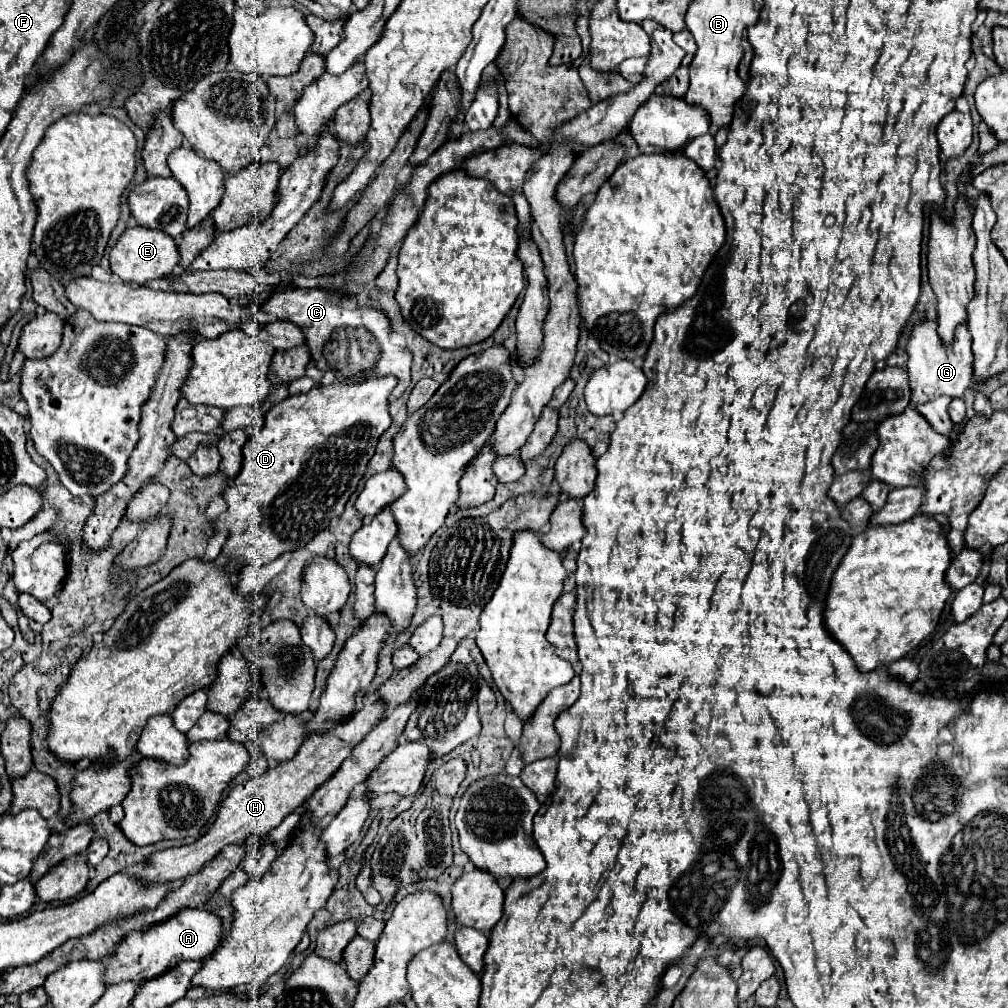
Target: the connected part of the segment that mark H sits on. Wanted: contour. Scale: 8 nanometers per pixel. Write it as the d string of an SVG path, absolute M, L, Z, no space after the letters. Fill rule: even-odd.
M371 695L365 699L365 705L355 711L355 715L349 715L343 723L337 723L335 729L327 733L315 733L309 735L295 757L277 763L277 767L269 769L265 775L259 779L249 779L245 783L239 783L227 799L221 803L219 815L213 823L213 827L195 843L183 845L183 847L171 847L165 851L159 851L151 855L149 867L141 873L137 873L139 879L143 881L155 881L155 883L167 883L167 881L177 881L193 871L197 871L203 863L211 861L213 857L223 851L227 845L237 845L243 843L249 835L261 835L265 837L271 829L275 829L285 815L293 811L303 811L307 799L325 783L333 777L333 773L341 767L341 763L351 755L353 747L363 741L363 737L383 719L387 705L381 697Z

